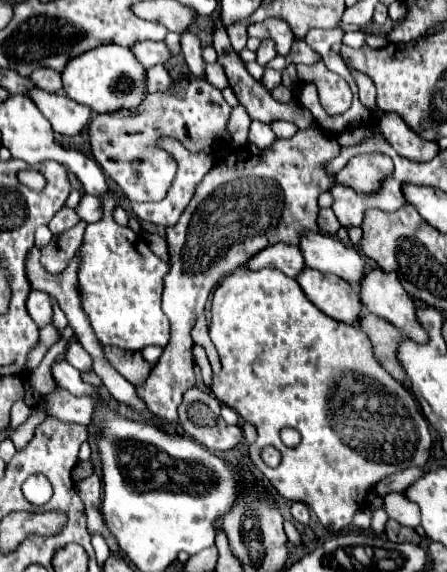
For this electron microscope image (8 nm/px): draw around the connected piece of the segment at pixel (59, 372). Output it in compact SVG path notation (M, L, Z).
M65 360L53 364L53 366L51 366L51 374L53 374L55 382L57 382L61 388L69 390L69 392L75 394L75 396L81 396L81 394L97 394L97 388L91 386L91 384L85 384L85 382L81 380L81 376L79 376L79 370L73 368L73 366L71 366L69 362L65 362Z

